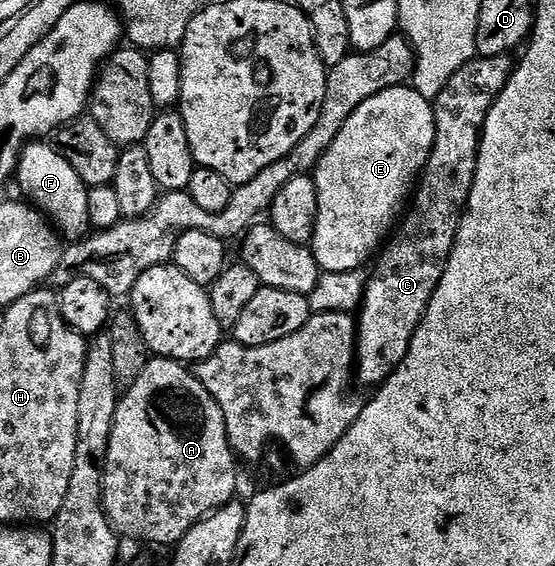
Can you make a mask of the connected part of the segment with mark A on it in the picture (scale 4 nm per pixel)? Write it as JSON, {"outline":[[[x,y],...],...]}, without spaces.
{"outline":[[[151,358],[150,362],[144,365],[144,373],[136,377],[131,387],[125,388],[124,394],[118,400],[118,408],[112,421],[112,431],[108,441],[108,453],[102,468],[102,509],[106,512],[110,526],[118,532],[119,536],[126,538],[127,535],[138,543],[159,543],[162,547],[168,546],[167,548],[177,545],[184,537],[184,533],[188,533],[188,529],[192,529],[192,525],[199,523],[205,515],[211,515],[216,509],[231,502],[238,491],[238,467],[234,464],[236,456],[230,445],[230,438],[226,435],[224,413],[212,397],[212,393],[204,389],[204,385],[193,375],[193,372],[187,368],[185,371],[182,367],[185,366],[177,359]]]}

